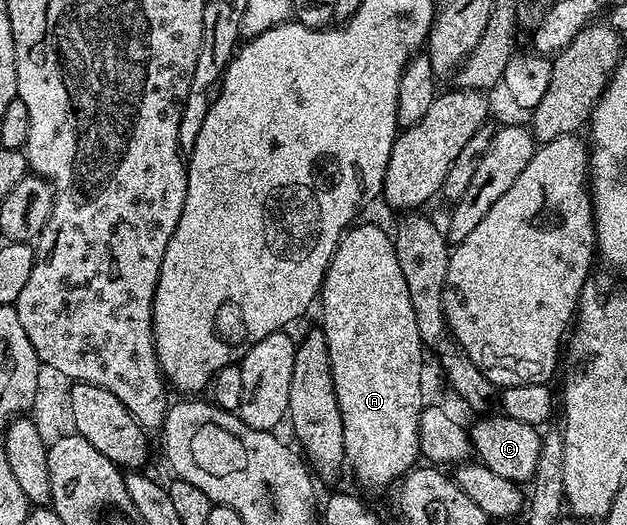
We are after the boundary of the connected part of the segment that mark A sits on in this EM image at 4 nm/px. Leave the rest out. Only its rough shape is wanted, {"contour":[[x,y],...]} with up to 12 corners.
{"contour":[[344,233],[323,278],[346,461],[420,461],[423,354],[390,233]]}

